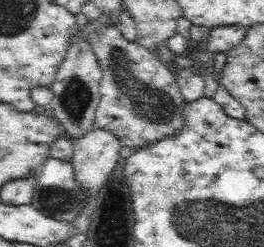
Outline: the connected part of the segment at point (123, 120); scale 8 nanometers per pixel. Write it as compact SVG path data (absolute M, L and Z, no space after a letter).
M102 17L89 21L83 28L84 33L92 42L93 52L102 69L102 78L99 85L101 99L95 111L93 130L109 130L119 140L125 154L151 146L157 141L177 133L185 125L186 101L182 96L177 78L169 70L169 63L161 61L155 53L143 48L136 41L127 41L119 28L114 24L103 24Z

